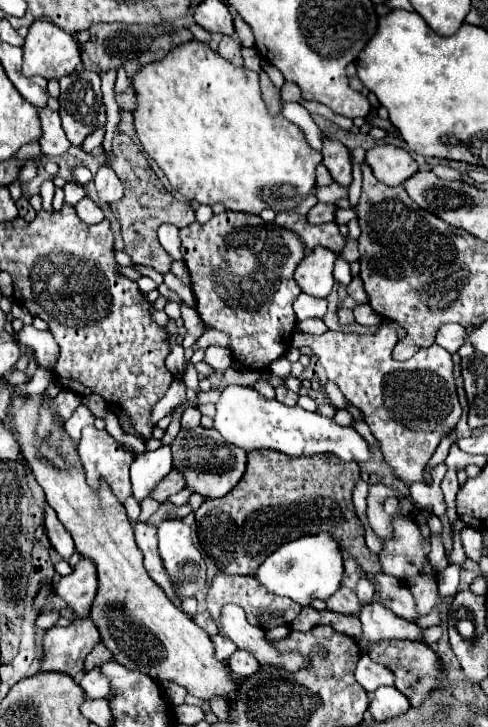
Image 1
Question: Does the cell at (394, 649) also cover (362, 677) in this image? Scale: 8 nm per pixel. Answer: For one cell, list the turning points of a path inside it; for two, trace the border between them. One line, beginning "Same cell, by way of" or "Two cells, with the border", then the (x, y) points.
Two cells, with the border (367, 652), (376, 663), (380, 663), (380, 665), (384, 665), (384, 667), (390, 668), (390, 671), (392, 671), (395, 677), (394, 686)

